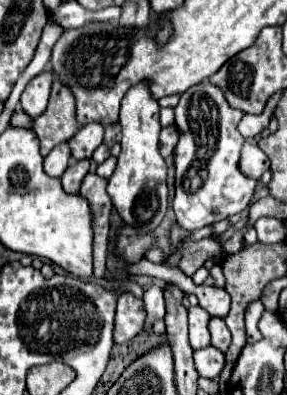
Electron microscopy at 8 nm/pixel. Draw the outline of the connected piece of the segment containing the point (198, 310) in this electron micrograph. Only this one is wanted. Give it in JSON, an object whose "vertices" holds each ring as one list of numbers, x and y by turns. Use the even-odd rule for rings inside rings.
{"vertices":[[190,307,188,321,190,321,190,345,192,345,192,349,204,349,206,345,210,345,210,333,208,333,210,315,206,315,206,311,202,311,202,307]]}

